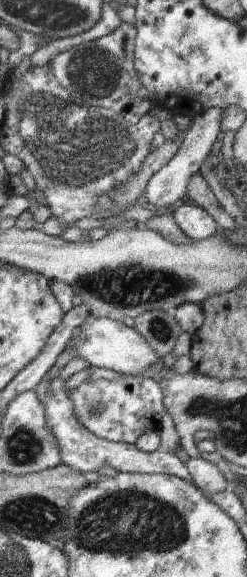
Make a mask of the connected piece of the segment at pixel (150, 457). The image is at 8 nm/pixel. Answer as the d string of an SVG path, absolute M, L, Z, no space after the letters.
M75 356L61 368L59 376L53 378L48 387L47 399L44 405L45 420L47 420L47 426L49 426L51 432L53 432L53 436L57 438L57 444L59 444L63 463L69 466L69 468L76 470L76 472L81 473L97 472L97 470L101 469L103 466L109 466L118 473L141 473L148 475L159 473L169 474L193 484L186 464L174 453L169 452L169 450L161 448L155 452L146 453L139 450L136 445L114 443L99 438L89 432L85 426L81 426L81 422L79 422L77 416L75 416L73 402L68 395L69 392L65 390L65 382L67 382L73 374L85 368L90 368L89 364L87 364L83 358L77 358L77 356Z

